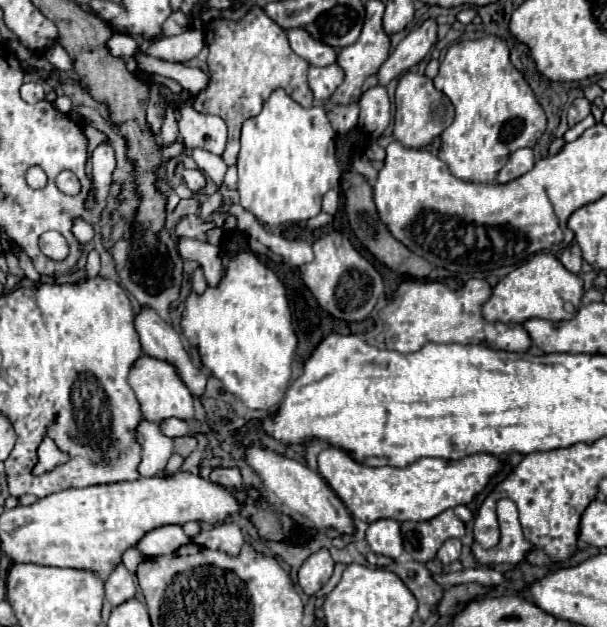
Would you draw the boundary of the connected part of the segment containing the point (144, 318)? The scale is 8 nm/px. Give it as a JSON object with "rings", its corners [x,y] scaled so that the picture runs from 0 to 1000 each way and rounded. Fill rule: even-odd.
{"rings":[[[234,491],[221,517],[231,536],[234,558],[250,571],[280,577],[290,587],[297,606],[306,612],[306,619],[329,635],[339,622],[339,596],[316,581],[290,526],[247,491]]]}

